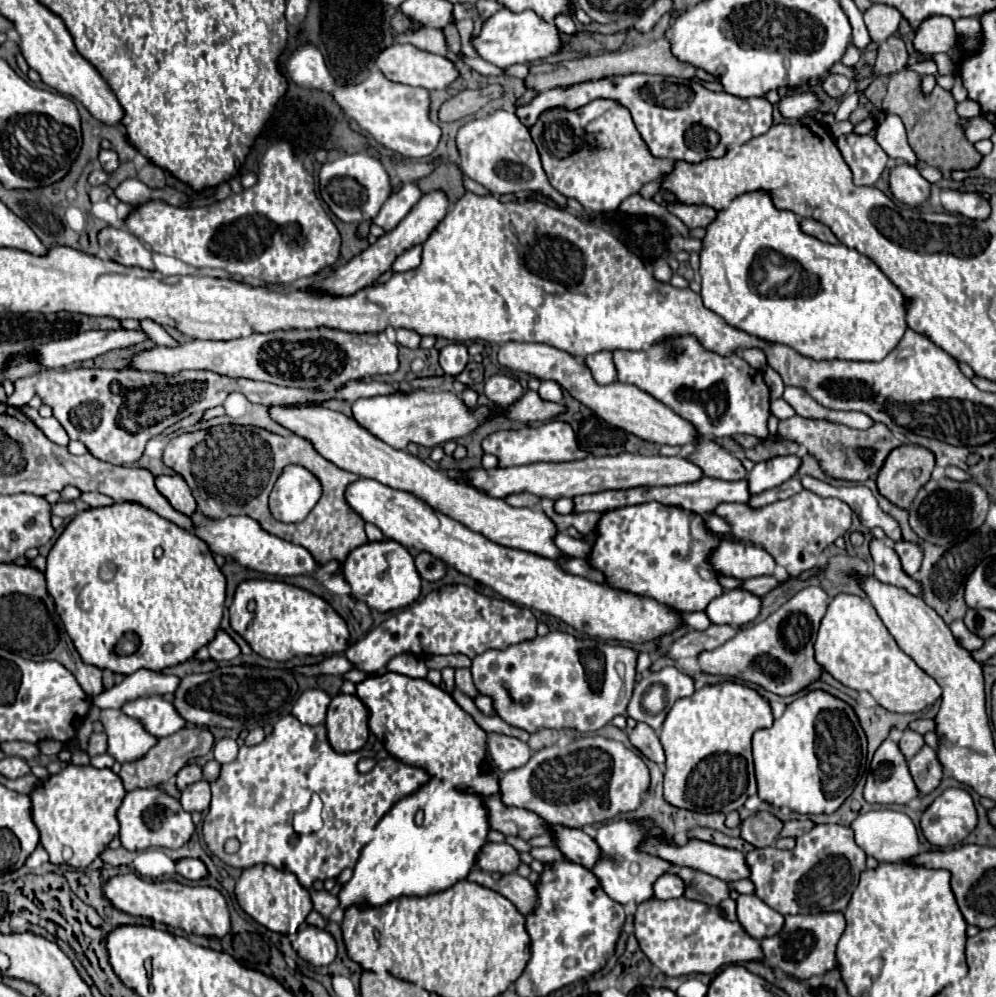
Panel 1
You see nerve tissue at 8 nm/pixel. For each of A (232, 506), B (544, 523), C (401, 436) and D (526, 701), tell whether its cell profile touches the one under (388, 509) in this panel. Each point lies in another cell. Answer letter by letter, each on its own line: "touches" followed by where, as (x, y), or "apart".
A: touches (348, 505)
B: touches (456, 519)
C: apart
D: touches (609, 641)

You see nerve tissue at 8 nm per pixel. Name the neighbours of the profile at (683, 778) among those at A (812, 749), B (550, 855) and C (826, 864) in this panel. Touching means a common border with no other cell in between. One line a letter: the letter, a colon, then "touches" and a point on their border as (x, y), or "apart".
A: touches (752, 752)
B: apart
C: apart

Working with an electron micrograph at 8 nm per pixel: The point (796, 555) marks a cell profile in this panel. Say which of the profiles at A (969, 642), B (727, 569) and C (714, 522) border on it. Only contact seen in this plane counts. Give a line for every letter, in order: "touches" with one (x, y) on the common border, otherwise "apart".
A: apart
B: touches (758, 547)
C: touches (725, 521)

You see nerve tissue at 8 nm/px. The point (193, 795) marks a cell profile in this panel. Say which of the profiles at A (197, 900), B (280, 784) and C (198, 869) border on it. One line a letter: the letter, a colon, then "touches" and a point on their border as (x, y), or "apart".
A: apart
B: touches (210, 796)
C: apart

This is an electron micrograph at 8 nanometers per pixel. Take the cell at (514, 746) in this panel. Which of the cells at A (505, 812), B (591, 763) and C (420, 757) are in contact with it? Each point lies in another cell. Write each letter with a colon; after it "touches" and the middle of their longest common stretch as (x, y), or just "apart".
A: apart
B: touches (517, 767)
C: touches (486, 746)

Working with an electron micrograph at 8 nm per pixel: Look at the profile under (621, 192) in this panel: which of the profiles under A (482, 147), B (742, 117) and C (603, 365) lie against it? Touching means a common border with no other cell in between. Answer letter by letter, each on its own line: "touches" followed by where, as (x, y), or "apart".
A: touches (543, 168)
B: touches (618, 104)
C: apart

